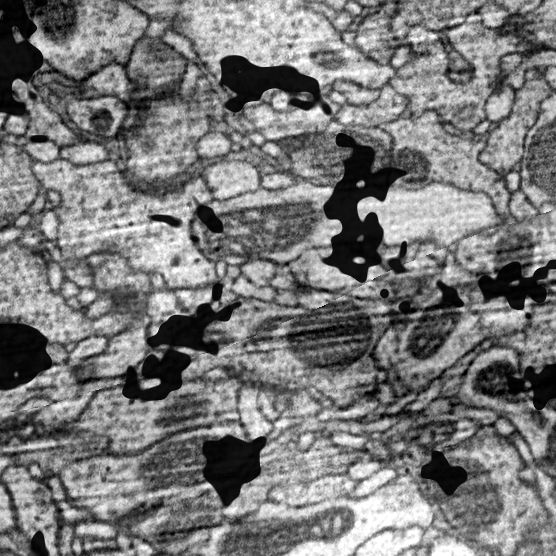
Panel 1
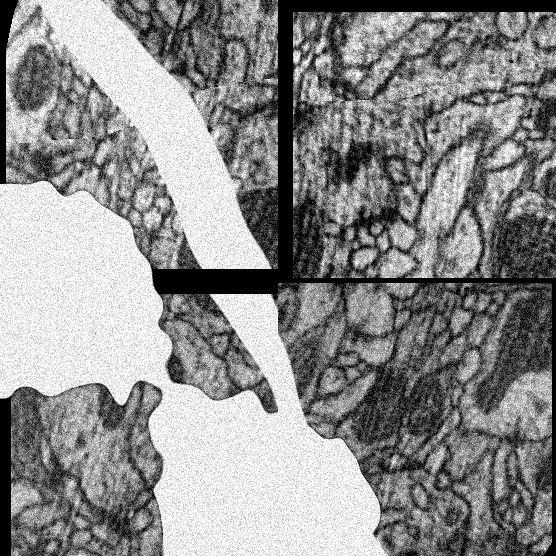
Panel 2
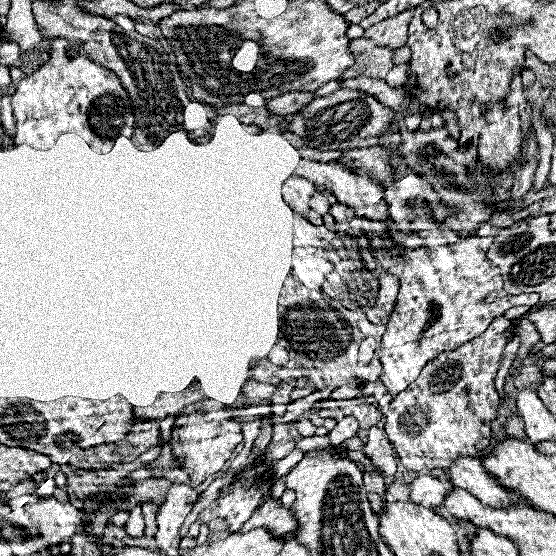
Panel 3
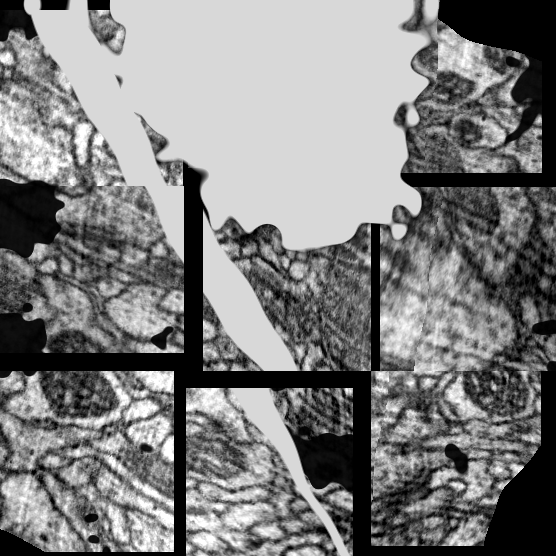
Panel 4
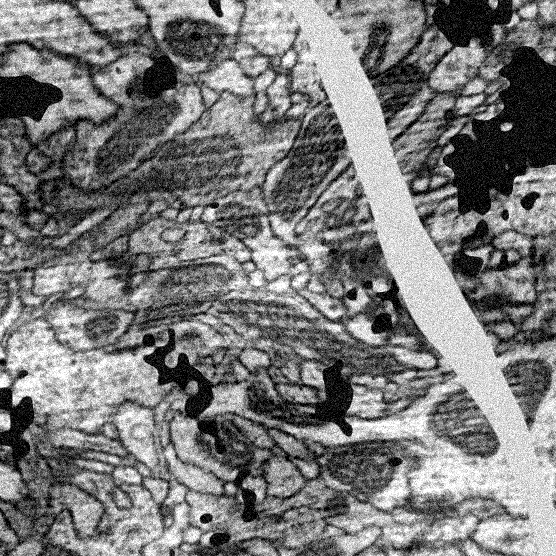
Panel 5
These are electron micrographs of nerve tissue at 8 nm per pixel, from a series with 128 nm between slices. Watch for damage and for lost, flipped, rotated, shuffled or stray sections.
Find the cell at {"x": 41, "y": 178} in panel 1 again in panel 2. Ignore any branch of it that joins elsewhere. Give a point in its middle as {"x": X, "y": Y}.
{"x": 445, "y": 128}

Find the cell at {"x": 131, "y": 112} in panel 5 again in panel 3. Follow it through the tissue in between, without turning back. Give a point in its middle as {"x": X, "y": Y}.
{"x": 449, "y": 407}

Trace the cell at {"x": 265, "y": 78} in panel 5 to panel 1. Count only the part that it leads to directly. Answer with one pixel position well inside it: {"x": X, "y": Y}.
{"x": 440, "y": 330}

